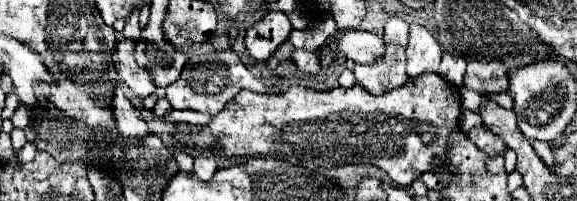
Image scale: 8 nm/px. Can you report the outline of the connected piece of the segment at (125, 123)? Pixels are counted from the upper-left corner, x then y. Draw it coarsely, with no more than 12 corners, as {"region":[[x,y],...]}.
{"region":[[120,86],[112,92],[116,128],[124,138],[148,134],[142,112]]}

